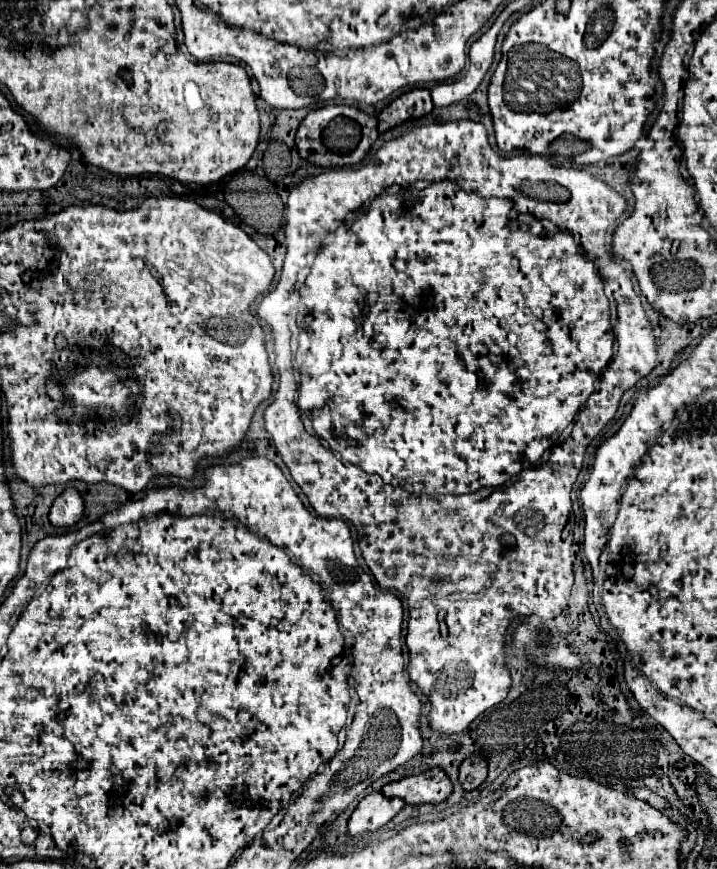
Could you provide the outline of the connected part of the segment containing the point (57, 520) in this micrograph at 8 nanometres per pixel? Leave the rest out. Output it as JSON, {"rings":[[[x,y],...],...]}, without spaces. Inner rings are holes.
{"rings":[[[74,487],[64,489],[52,503],[50,523],[54,527],[72,527],[84,513],[84,499]]]}

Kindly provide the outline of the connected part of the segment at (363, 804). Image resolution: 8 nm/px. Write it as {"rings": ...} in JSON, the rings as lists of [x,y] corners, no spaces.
{"rings":[[[372,791],[354,809],[348,821],[348,833],[358,835],[366,831],[376,831],[378,827],[386,825],[404,805],[406,803],[400,797],[388,799],[386,795],[382,795],[382,791]]]}

